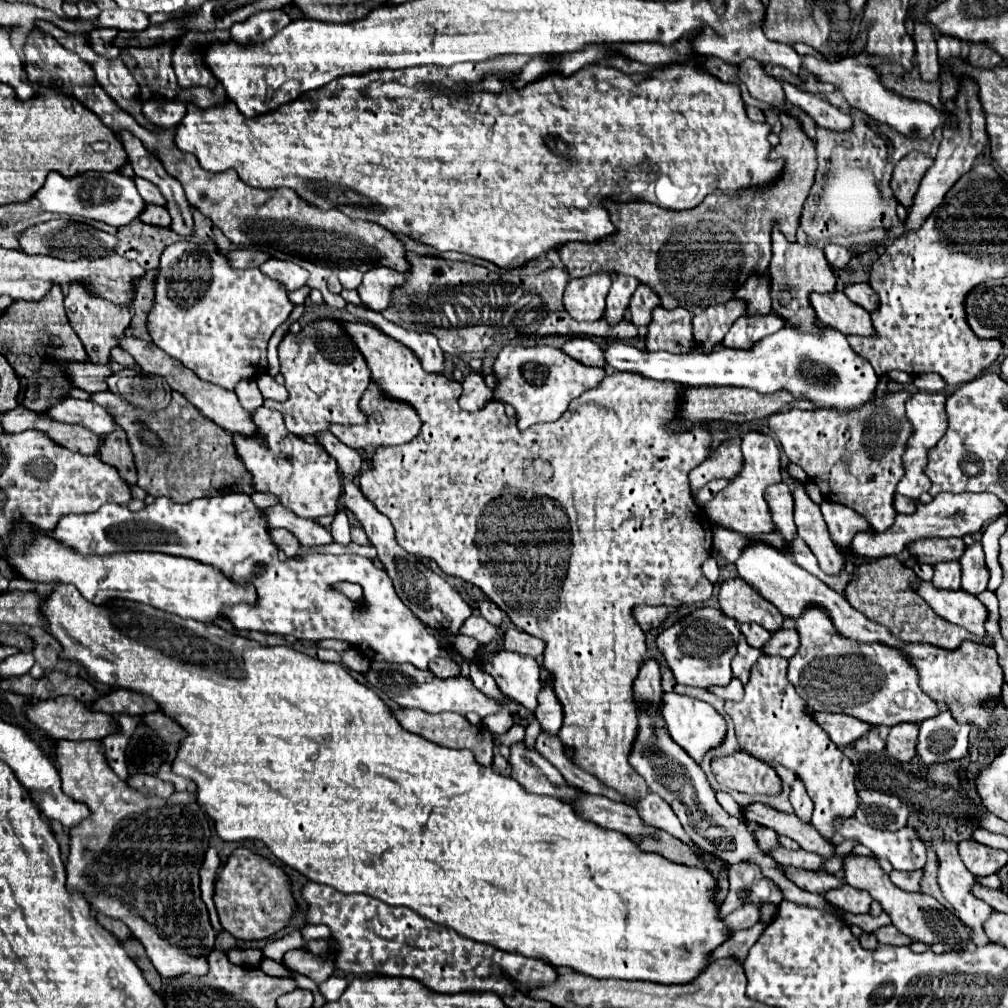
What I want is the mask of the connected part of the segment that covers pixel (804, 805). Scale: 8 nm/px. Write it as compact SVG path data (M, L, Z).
M796 777L794 785L792 785L792 791L790 791L790 803L794 807L794 813L802 821L810 821L810 815L812 815L812 799L808 797L804 783L798 777Z

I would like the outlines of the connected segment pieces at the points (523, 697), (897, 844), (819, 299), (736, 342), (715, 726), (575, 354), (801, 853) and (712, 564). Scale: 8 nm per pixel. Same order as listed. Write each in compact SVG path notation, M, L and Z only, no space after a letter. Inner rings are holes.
M498 649L484 657L484 671L494 677L504 695L524 705L528 711L536 711L538 693L542 689L540 669L532 657L514 655L512 651Z
M838 819L836 831L844 839L858 839L870 847L878 859L888 859L896 871L916 871L926 863L926 847L914 829L880 831L852 819Z
M840 291L826 295L812 293L810 303L824 327L832 327L836 331L842 331L844 335L872 337L876 333L870 321L870 313L864 311L860 305L852 303Z
M770 313L770 315L742 315L732 325L732 331L724 337L722 345L732 349L748 349L752 343L758 343L760 339L780 331L784 327L784 319Z
M666 693L664 701L662 701L662 717L666 721L666 729L670 733L670 737L696 761L700 763L702 757L710 751L716 749L724 743L726 737L726 721L722 715L718 715L714 711L712 705L692 699L692 697L684 697L678 693Z
M570 339L564 343L562 351L566 355L570 355L572 359L580 361L582 365L588 365L588 367L604 367L608 369L608 365L604 363L604 351L600 349L600 345L596 345L594 341L590 339Z
M778 847L772 851L772 859L782 863L782 865L790 865L790 867L796 867L796 865L812 865L812 867L806 867L806 869L822 869L822 867L814 867L814 865L824 865L824 859L816 853L810 853L810 851L804 851L804 849L798 849L798 851L788 851L784 847Z
M710 557L708 561L704 561L704 569L706 569L706 579L710 583L716 583L720 579L720 567L718 567L718 563L716 563L714 557Z

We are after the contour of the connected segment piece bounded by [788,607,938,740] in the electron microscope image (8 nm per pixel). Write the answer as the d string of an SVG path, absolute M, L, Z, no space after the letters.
M818 607L806 609L804 615L796 619L796 629L800 633L800 649L790 659L788 681L796 687L798 695L806 701L808 709L844 713L844 715L852 715L864 723L872 723L880 729L880 737L884 740L892 725L922 723L922 719L934 717L938 713L936 701L928 699L928 695L924 695L924 691L920 691L918 673L908 663L908 659L904 655L900 655L900 651L886 647L882 643L868 643L868 645L852 643L850 639L846 639L834 631L830 617Z

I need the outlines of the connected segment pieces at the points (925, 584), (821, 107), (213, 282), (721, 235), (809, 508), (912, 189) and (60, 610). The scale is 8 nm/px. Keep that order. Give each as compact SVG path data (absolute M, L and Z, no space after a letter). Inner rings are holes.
M918 581L916 591L920 591L920 597L936 611L936 615L944 617L950 623L956 623L970 633L984 637L984 621L988 617L986 607L970 593L966 591L940 591L934 587L932 581Z
M782 83L782 87L784 87L786 99L792 105L800 107L804 113L808 113L818 127L824 127L830 131L848 131L852 127L852 119L840 109L836 109L834 105L830 105L822 95L800 91L790 83Z
M182 241L182 243L170 245L162 253L160 277L156 279L154 289L156 289L154 309L150 311L150 317L148 317L150 321L148 331L152 335L152 341L160 349L164 349L168 355L178 359L182 365L192 369L200 379L220 385L224 389L234 389L234 385L242 377L256 377L260 369L264 371L268 367L268 359L266 359L268 339L278 329L278 325L282 325L288 319L290 311L294 309L294 305L288 301L286 289L280 283L266 277L260 269L232 269L228 259L216 251L212 241L202 245L194 241ZM192 251L204 251L204 255L212 259L212 279L208 279L208 291L204 291L204 295L200 295L200 299L196 299L192 307L180 307L180 303L172 299L172 287L168 287L168 275L172 275L172 271L176 271L176 263L180 263L184 255L192 255Z
M784 111L780 113L780 123L780 145L772 149L772 155L774 159L784 157L786 169L772 187L738 193L714 191L698 207L688 211L668 211L644 201L608 201L606 207L618 233L596 245L568 243L560 247L560 259L566 263L570 277L594 273L636 277L640 283L652 287L664 309L684 307L696 313L708 305L726 303L728 295L734 295L750 273L766 273L770 263L770 235L776 223L788 241L796 241L802 205L814 183L818 167L814 141L804 133L800 121Z
M794 481L794 523L798 527L798 537L806 541L806 545L816 555L820 569L826 575L838 575L844 567L844 557L840 555L838 547L832 543L828 527L822 519L820 507L810 501L804 491L804 485Z
M912 151L904 159L900 159L894 167L894 175L890 181L890 187L898 199L900 205L906 209L912 207L912 199L918 191L918 183L932 165L932 159L920 151Z
M58 585L44 601L42 615L48 621L46 631L62 645L62 659L84 665L86 671L100 683L150 695L154 701L158 701L166 715L170 715L190 733L178 749L172 771L192 779L198 785L198 803L214 821L214 827L224 841L260 839L284 865L300 871L314 883L336 887L342 893L364 893L388 905L410 907L418 915L446 925L462 937L488 943L506 953L544 959L554 967L570 967L596 979L648 979L662 985L686 985L710 965L712 951L730 937L730 931L724 927L724 917L720 917L720 909L716 905L716 891L720 885L712 873L700 867L672 863L656 853L642 851L624 833L598 827L596 823L580 817L572 803L528 793L516 779L504 777L492 767L476 763L472 751L468 749L446 749L416 733L408 733L400 727L390 707L370 687L360 685L354 677L350 677L340 663L308 657L288 645L264 647L258 641L228 633L212 623L192 623L190 619L184 621L176 615L168 615L166 611L132 601L116 599L108 605L94 605L86 601L72 585Z

